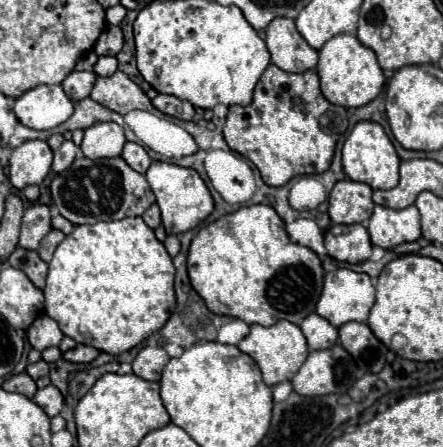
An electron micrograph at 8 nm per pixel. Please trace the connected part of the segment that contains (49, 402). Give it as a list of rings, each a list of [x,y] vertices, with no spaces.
[[[49,384],[47,388],[37,390],[37,394],[33,396],[33,402],[35,402],[39,408],[43,408],[43,412],[45,412],[49,418],[57,416],[57,414],[61,412],[61,408],[63,408],[63,396],[61,396],[61,392],[59,392],[53,384]]]

